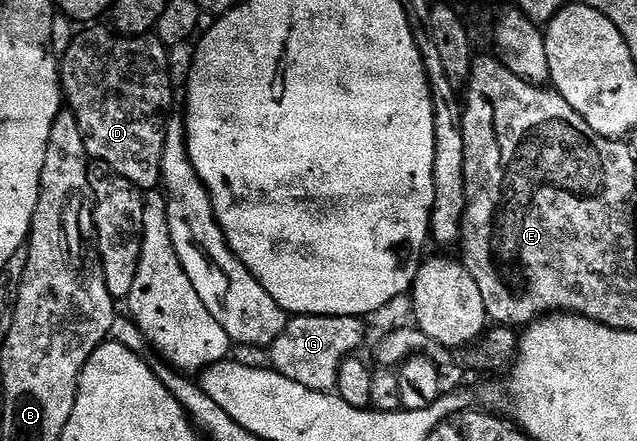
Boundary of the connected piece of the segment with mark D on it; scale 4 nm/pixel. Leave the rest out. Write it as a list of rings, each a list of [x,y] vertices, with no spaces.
[[[84,27],[84,29],[75,34],[69,49],[62,55],[59,62],[60,83],[62,86],[62,97],[66,102],[67,108],[78,119],[78,127],[84,136],[84,146],[92,161],[101,161],[110,167],[114,167],[114,171],[118,171],[118,175],[122,175],[122,179],[126,179],[137,189],[141,191],[155,190],[161,184],[160,176],[160,160],[162,159],[162,151],[166,143],[166,131],[168,130],[168,122],[172,109],[172,73],[168,70],[168,53],[169,46],[160,42],[159,37],[155,35],[145,35],[143,37],[126,37],[111,28],[108,29],[92,29],[96,27]]]

